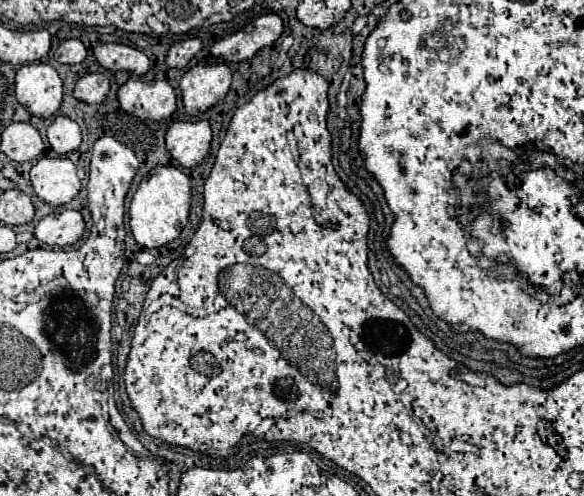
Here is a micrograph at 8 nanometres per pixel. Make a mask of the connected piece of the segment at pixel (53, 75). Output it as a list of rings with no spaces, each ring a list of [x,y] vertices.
[[[24,63],[16,71],[16,99],[30,113],[48,119],[62,103],[62,79],[48,63]]]

